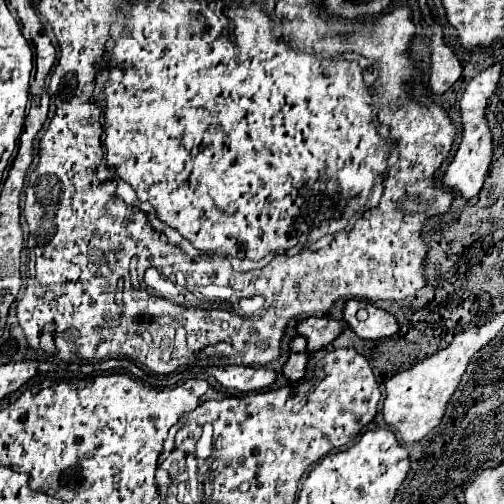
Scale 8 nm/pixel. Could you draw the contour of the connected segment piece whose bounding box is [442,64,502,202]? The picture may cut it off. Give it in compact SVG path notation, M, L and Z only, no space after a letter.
M494 64L494 66L486 68L484 72L480 72L478 76L474 76L470 80L470 84L466 86L464 96L460 100L460 118L464 122L464 136L462 136L462 142L460 142L452 162L446 166L446 172L442 174L442 184L448 190L462 196L464 202L470 202L474 196L478 196L478 192L484 184L486 170L492 162L492 136L490 136L490 130L486 126L486 120L484 120L484 108L486 108L488 98L492 96L492 92L498 86L500 70L502 70L502 64Z

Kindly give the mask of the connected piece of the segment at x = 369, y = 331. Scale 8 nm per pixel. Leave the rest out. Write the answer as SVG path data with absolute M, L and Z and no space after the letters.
M348 300L344 306L342 320L348 322L350 330L360 338L380 340L398 332L398 322L386 310L380 310L364 300Z

